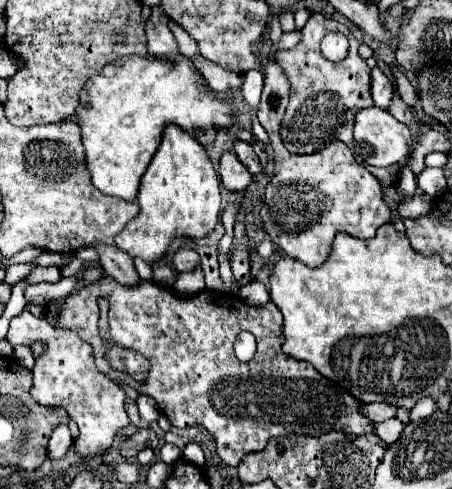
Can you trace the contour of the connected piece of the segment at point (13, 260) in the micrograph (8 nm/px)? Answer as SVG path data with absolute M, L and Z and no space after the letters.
M29 246L23 249L23 251L15 254L11 258L3 257L3 259L1 259L1 262L5 266L10 266L12 264L18 264L18 263L27 263L37 258L42 252L43 252L42 249Z

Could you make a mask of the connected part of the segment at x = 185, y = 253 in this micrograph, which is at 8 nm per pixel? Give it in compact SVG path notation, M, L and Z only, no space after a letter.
M187 247L179 249L173 257L173 265L179 273L181 271L195 271L199 267L199 261L201 261L199 253L195 249L187 249Z

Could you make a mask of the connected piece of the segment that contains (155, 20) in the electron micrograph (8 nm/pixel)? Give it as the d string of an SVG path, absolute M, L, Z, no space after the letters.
M161 5L153 7L151 17L147 19L147 45L149 45L149 55L153 57L163 57L171 59L179 55L177 41L173 33L169 31L169 17L163 13Z

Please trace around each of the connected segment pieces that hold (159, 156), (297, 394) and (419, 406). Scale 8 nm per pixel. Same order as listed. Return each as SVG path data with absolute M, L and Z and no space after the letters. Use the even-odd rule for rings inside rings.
M167 125L163 141L141 177L137 201L141 211L117 233L115 245L131 257L141 257L145 263L155 263L165 257L175 237L197 241L215 229L221 211L219 177L207 151L193 135L175 125Z
M107 277L101 281L101 285L91 287L77 287L73 289L65 301L61 303L61 309L57 313L59 329L71 329L75 331L85 343L93 347L93 357L97 369L107 375L117 385L129 385L139 395L149 395L159 405L161 413L167 415L171 425L175 427L191 427L191 425L203 425L217 441L217 455L225 465L237 467L239 461L253 451L261 451L267 445L267 439L279 437L279 435L323 435L327 431L343 431L347 435L367 435L375 433L373 423L361 415L359 407L361 403L349 395L343 387L335 385L321 373L315 373L315 369L305 363L297 361L289 355L283 355L283 315L273 303L267 303L265 307L251 307L243 303L235 295L219 293L219 291L203 291L193 297L177 297L169 289L163 289L151 281L143 281L135 287L123 287L117 281L111 281ZM97 297L107 297L111 305L111 339L127 349L133 349L141 355L145 355L151 361L151 371L145 383L133 381L129 375L113 371L109 363L105 361L105 343L99 339L97 331ZM241 331L249 331L257 339L257 351L255 357L249 363L241 363L235 357L233 343L235 337Z
M423 397L423 399L419 399L419 401L415 403L415 407L411 409L409 419L411 419L411 421L421 421L421 419L429 417L433 411L435 411L435 401L433 401L431 397Z

